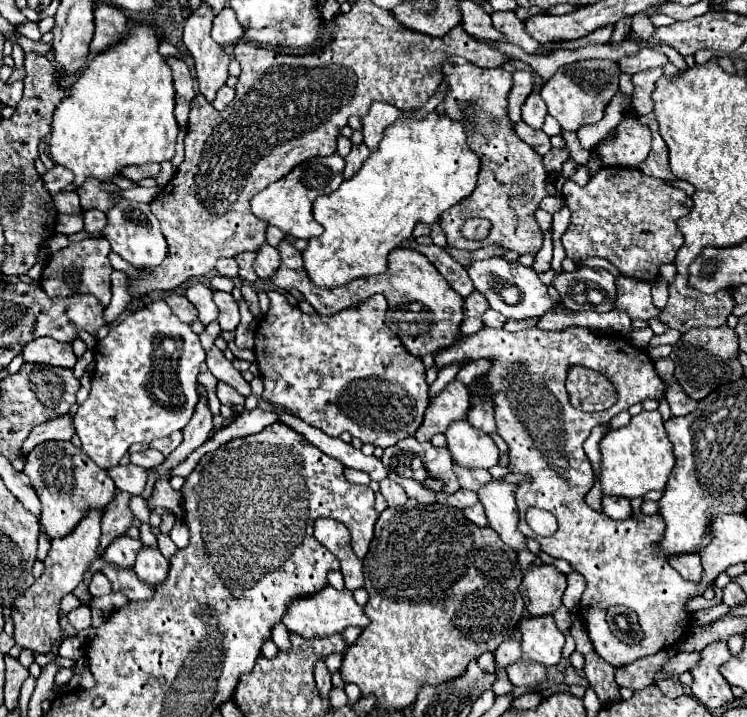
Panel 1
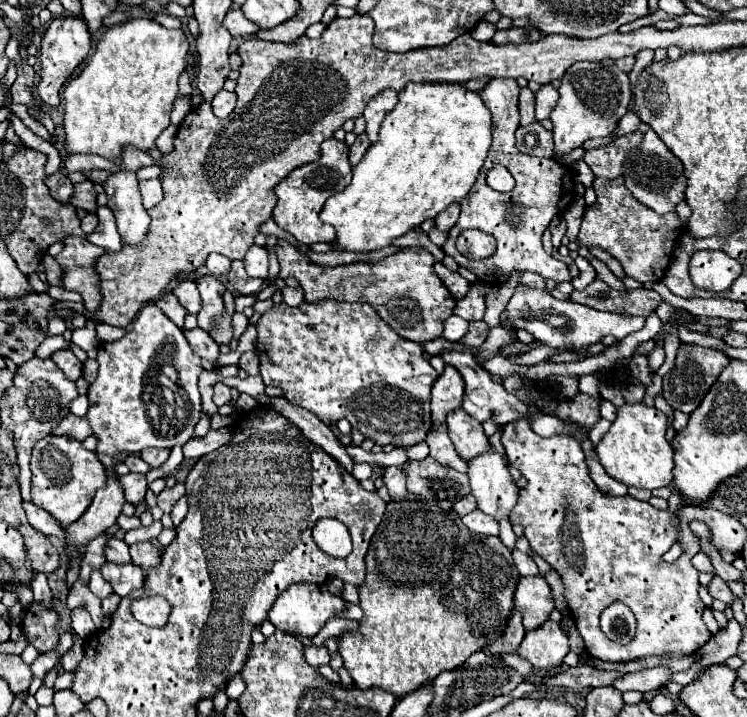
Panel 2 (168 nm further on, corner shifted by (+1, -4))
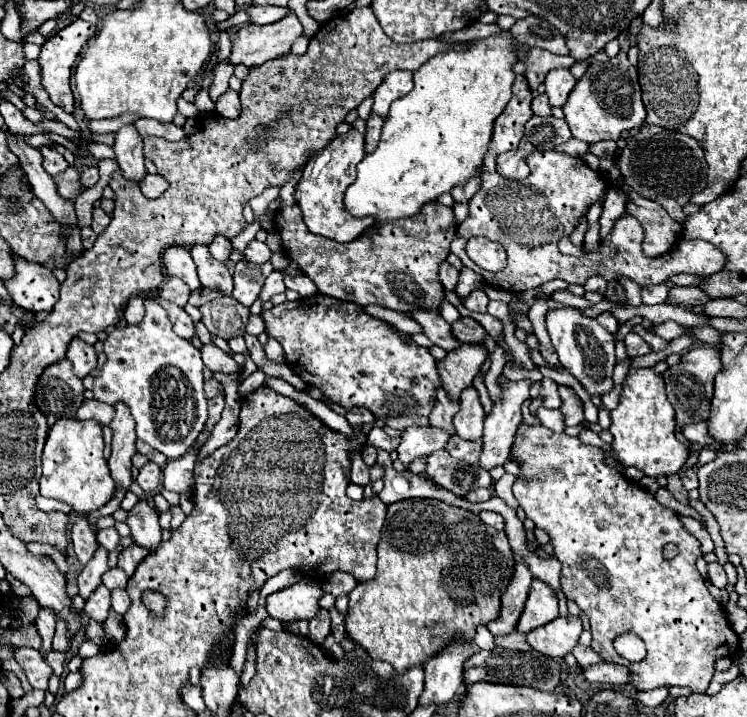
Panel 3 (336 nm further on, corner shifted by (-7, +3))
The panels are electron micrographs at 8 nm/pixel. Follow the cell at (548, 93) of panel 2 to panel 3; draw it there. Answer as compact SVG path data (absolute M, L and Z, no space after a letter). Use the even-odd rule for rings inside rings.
M569 68L551 70L545 78L545 94L549 96L549 104L551 106L563 106L575 82L577 80L569 74Z

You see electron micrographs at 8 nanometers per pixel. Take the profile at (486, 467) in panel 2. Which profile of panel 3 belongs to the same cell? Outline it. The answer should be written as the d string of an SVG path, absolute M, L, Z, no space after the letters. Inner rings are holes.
M501 382L499 386L503 390L503 402L495 404L491 414L485 418L483 452L479 458L479 466L489 472L509 460L513 436L521 422L521 404L529 398L531 382Z

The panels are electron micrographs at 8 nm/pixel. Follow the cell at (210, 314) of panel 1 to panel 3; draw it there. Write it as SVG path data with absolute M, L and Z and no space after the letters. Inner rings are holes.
M181 246L167 248L163 252L163 264L165 264L169 276L181 278L191 290L201 288L201 282L199 282L197 270L195 270L195 262L193 262L193 258L191 258L187 248L181 248Z

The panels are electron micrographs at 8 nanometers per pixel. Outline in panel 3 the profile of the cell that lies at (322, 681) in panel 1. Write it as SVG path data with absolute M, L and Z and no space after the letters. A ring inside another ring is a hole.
M321 608L319 614L313 620L309 620L309 640L313 640L317 646L321 646L329 634L329 630L331 630L331 614L329 614L329 610Z

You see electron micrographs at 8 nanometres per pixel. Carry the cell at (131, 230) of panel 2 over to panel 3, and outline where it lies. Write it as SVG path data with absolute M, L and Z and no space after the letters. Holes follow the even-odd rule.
M127 124L117 132L113 150L115 150L115 158L119 162L123 178L139 184L145 178L147 170L143 164L143 160L145 160L143 138L137 134L133 124Z

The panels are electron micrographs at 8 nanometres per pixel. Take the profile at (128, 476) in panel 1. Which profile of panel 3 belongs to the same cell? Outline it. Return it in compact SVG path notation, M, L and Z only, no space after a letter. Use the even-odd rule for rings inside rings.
M147 462L137 476L137 484L143 488L145 494L153 494L161 486L161 468L153 462Z

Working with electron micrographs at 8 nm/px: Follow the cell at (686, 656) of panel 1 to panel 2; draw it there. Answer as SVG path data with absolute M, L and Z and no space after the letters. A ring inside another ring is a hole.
M653 667L653 669L635 671L635 673L625 673L621 679L613 683L613 687L621 693L625 691L649 693L649 691L657 691L669 677L671 677L671 671L667 667Z

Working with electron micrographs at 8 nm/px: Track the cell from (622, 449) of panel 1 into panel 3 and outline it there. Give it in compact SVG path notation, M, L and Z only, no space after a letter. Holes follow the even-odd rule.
M651 368L629 372L625 382L623 382L623 392L619 396L619 406L615 410L611 410L611 426L609 426L609 432L613 434L611 448L615 450L619 462L623 466L635 466L645 476L651 476L651 478L677 474L683 468L683 464L687 462L689 450L687 450L685 444L681 444L673 436L673 430L675 430L675 410L673 410L667 394L665 394L665 384L663 384L661 374L655 374Z

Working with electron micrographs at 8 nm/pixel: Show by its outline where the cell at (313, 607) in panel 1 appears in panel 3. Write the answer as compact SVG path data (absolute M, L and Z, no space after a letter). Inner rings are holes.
M297 582L267 596L267 612L281 622L311 620L319 614L319 600L325 594L321 584Z

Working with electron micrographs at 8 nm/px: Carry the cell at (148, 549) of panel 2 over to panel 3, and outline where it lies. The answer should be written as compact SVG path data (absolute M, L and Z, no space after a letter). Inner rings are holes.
M139 500L135 508L129 510L127 526L131 528L131 536L135 544L139 544L141 548L147 548L149 552L153 552L161 544L159 516L145 500Z

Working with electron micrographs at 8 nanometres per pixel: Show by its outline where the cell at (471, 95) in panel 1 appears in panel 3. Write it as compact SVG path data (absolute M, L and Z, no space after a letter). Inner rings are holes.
M517 74L513 82L513 96L503 110L503 114L495 120L491 146L487 150L487 158L481 168L481 188L469 202L469 216L457 226L455 238L451 242L451 252L461 258L465 266L481 274L489 284L499 286L507 292L525 292L537 288L553 278L563 278L569 284L585 284L585 280L593 274L603 276L607 282L617 280L619 274L633 278L639 286L661 284L667 282L671 274L697 274L709 276L717 274L727 266L727 256L709 242L685 242L681 240L667 258L647 258L643 256L643 228L631 216L623 214L611 234L605 238L601 248L593 254L585 254L585 258L563 256L557 250L557 242L569 234L579 222L579 218L589 210L589 206L601 198L607 182L601 174L589 170L589 166L581 158L573 158L565 152L533 152L527 156L527 164L531 174L525 180L507 180L503 188L499 186L499 174L495 170L495 158L505 150L515 150L519 140L523 138L525 122L533 116L531 112L531 88L525 76ZM471 236L485 236L489 240L501 242L507 252L507 266L501 272L481 270L465 252L465 244Z

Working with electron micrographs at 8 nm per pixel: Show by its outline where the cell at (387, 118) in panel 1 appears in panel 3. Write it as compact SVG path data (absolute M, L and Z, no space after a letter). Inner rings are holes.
M391 72L387 78L381 82L381 86L373 92L373 112L379 114L381 118L387 118L389 106L393 100L399 96L405 96L413 86L413 74L411 72Z

